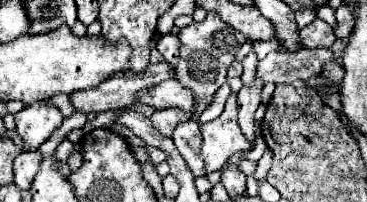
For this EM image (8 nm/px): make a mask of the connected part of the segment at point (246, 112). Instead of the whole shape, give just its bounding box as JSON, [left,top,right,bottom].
[237,81,261,143]

